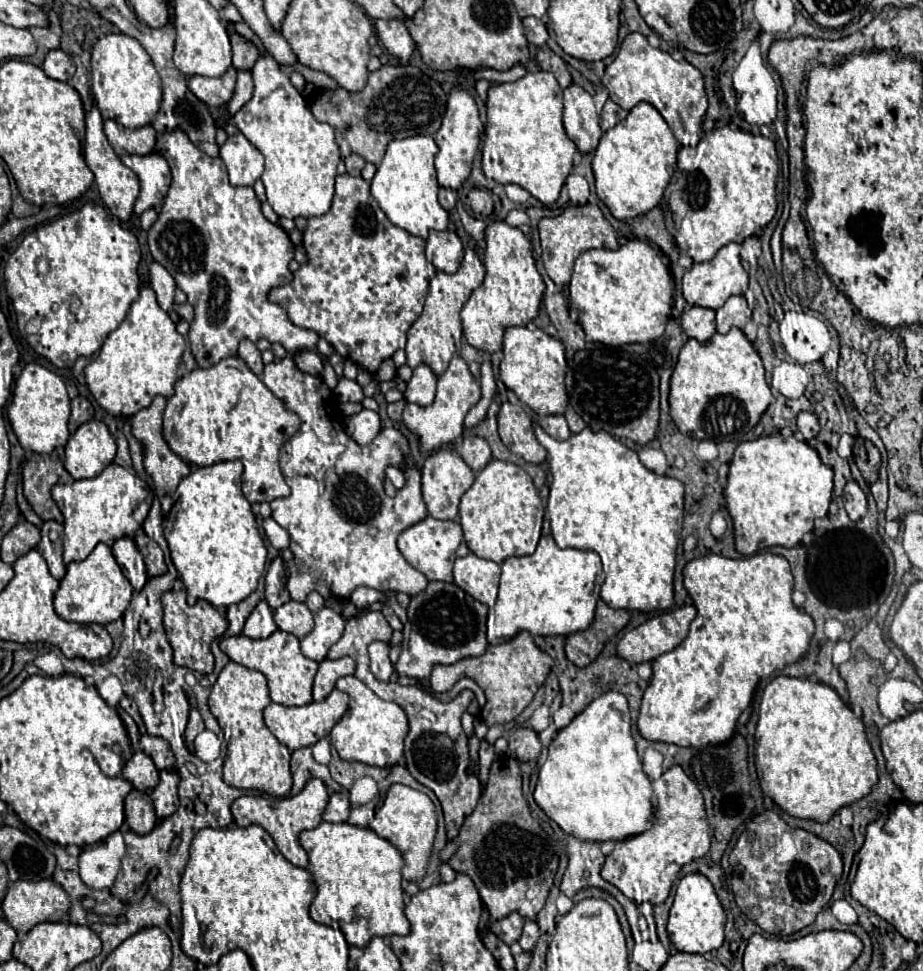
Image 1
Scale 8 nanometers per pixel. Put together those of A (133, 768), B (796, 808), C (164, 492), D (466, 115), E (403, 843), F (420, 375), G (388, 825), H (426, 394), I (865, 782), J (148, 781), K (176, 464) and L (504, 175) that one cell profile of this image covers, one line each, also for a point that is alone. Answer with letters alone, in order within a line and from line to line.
A J
B I
C K
D
E G
F H
L

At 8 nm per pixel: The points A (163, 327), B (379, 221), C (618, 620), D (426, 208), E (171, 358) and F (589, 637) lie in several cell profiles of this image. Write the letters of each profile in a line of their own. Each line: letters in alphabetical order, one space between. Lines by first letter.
A E
B
C F
D

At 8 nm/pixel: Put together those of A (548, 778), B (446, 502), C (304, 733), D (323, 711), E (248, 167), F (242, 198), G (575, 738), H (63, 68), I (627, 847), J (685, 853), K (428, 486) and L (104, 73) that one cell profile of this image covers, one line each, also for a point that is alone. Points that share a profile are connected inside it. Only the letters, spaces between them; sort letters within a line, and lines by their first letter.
A G
B K
C D
E
F
H
I J
L

